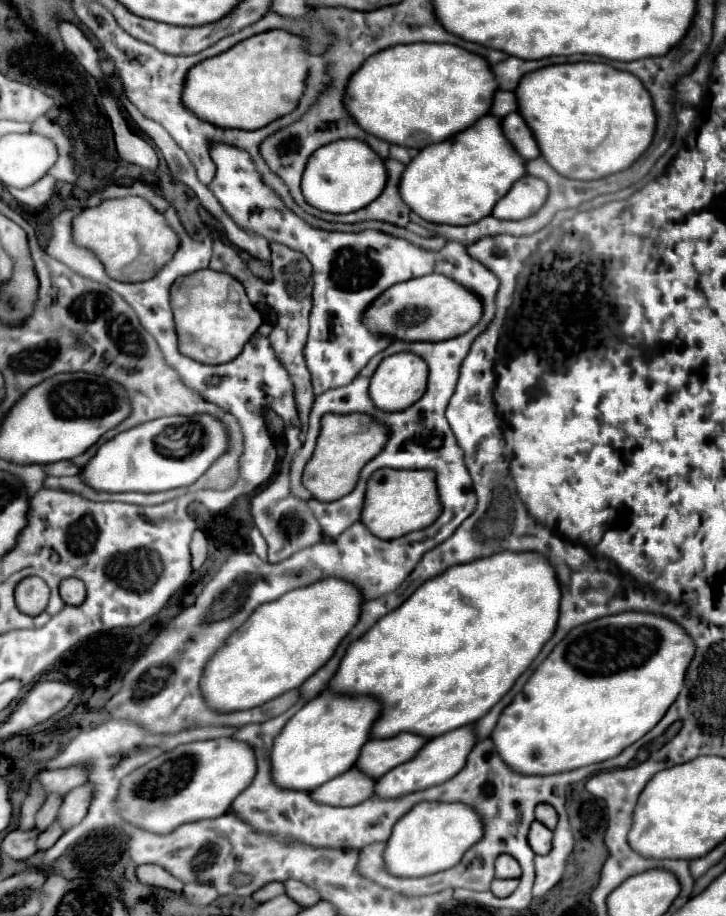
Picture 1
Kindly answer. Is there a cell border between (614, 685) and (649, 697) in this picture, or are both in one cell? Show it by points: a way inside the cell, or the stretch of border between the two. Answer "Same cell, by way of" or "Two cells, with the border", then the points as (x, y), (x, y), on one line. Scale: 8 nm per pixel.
Same cell, by way of (642, 685)

